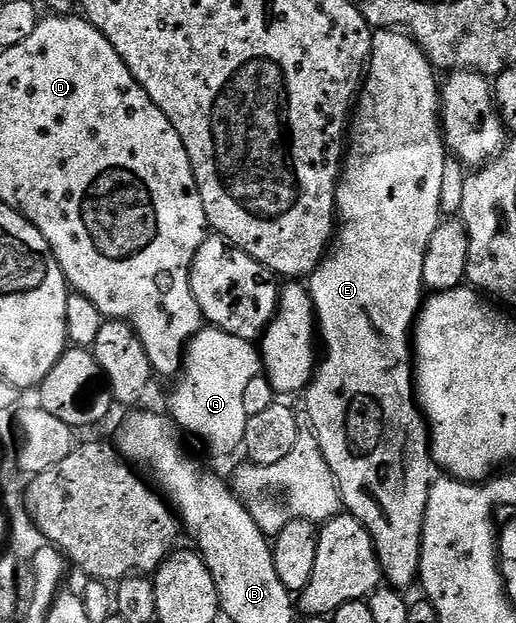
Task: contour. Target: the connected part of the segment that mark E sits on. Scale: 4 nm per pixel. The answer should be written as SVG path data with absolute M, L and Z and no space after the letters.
M374 31L374 40L370 50L370 61L366 68L364 82L356 100L356 110L348 127L348 146L344 151L344 162L340 172L338 197L336 200L336 234L322 262L308 276L310 300L314 303L314 318L320 343L326 346L326 356L317 360L314 377L304 392L305 410L312 417L312 425L316 437L320 441L320 449L324 453L324 461L328 461L328 469L338 482L342 494L342 506L353 515L374 542L378 560L382 566L385 582L395 589L405 589L419 582L420 557L422 556L422 530L424 517L428 509L430 484L435 482L436 475L432 470L430 457L430 428L426 426L426 418L422 415L416 398L414 382L414 361L412 358L412 332L422 310L424 302L424 257L428 253L428 245L432 241L432 233L436 233L438 224L443 218L440 201L440 185L444 185L444 165L448 158L448 148L444 142L442 120L440 118L440 79L436 69L428 61L428 57L420 49L416 40L410 38L405 31Z

